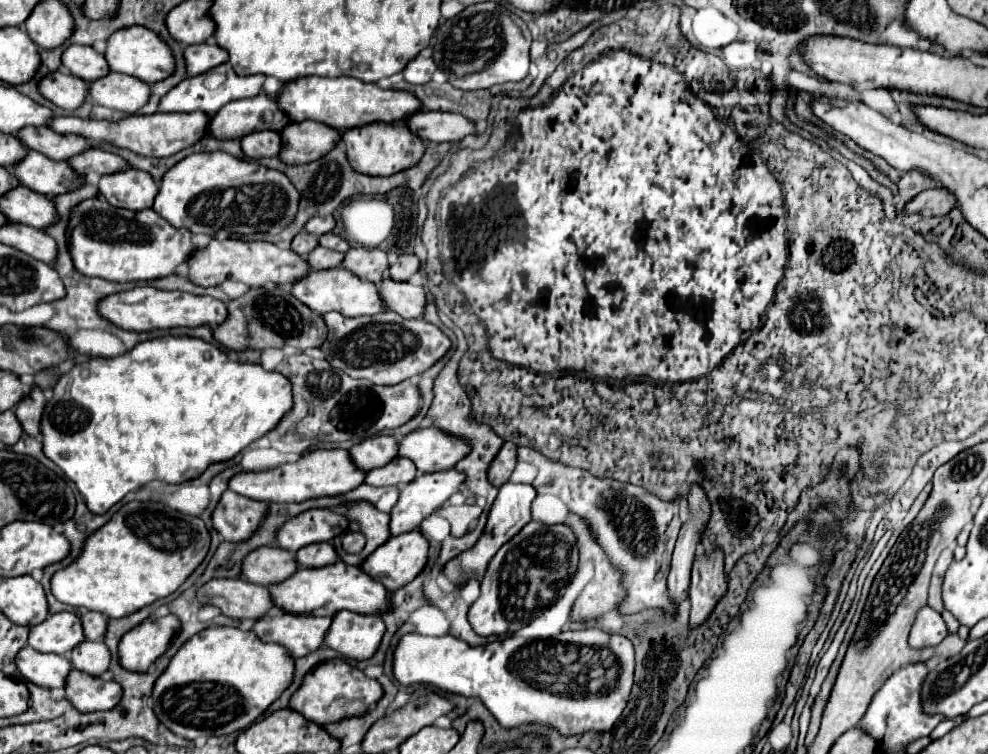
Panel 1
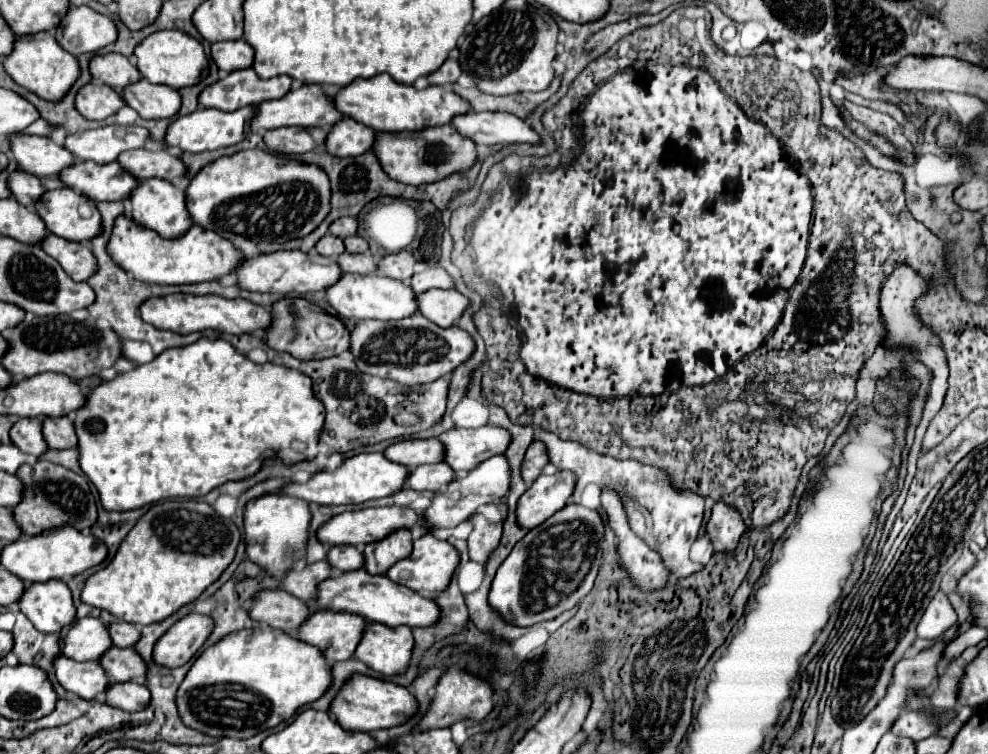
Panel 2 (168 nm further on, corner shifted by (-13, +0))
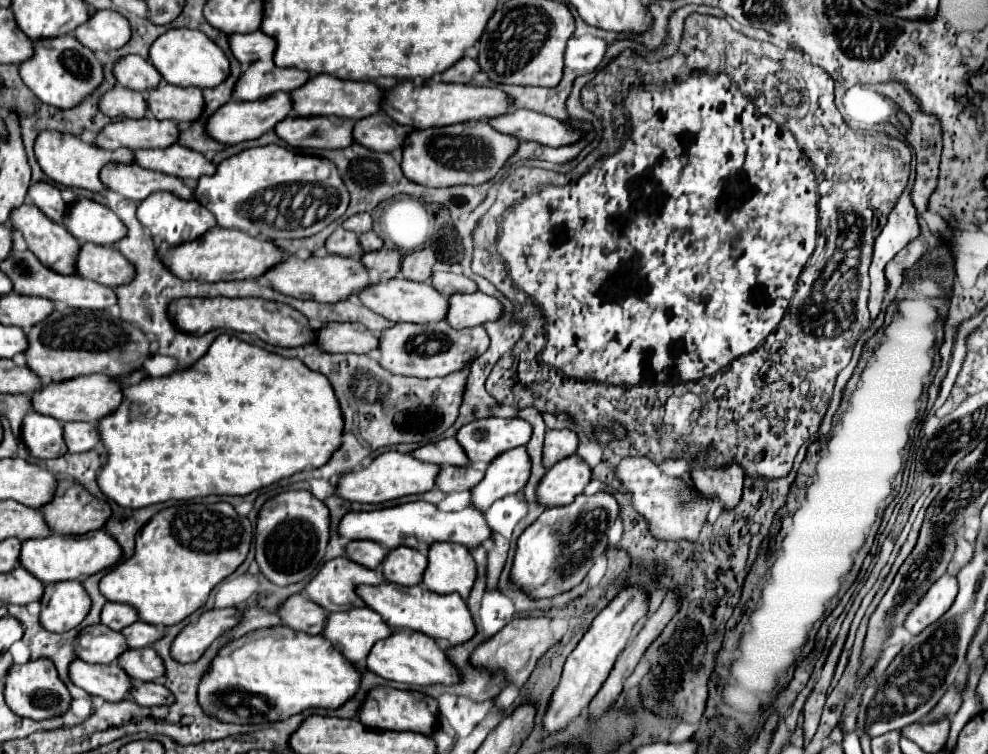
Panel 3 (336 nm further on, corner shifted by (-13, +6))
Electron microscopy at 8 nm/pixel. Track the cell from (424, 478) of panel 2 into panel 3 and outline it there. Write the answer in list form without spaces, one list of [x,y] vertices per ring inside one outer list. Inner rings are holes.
[[[442,466],[442,474],[438,474],[438,488],[442,492],[470,492],[482,478],[484,466]]]

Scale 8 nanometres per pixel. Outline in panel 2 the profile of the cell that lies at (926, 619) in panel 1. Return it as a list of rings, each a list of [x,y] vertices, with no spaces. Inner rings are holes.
[[[938,592],[928,604],[916,632],[918,632],[918,638],[934,640],[934,638],[940,638],[954,624],[956,624],[956,612],[950,606],[948,598],[942,592]]]

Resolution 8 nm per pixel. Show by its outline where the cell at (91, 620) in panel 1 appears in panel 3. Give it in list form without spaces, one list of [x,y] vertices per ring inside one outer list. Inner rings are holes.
[[[142,620],[126,626],[122,630],[122,634],[126,636],[126,642],[130,648],[146,648],[152,646],[156,640],[164,638],[164,630],[154,626],[154,624],[146,624]]]

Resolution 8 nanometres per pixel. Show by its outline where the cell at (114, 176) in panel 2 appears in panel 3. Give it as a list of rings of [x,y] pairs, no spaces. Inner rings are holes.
[[[110,164],[102,170],[102,180],[112,192],[118,192],[130,200],[142,202],[154,192],[170,192],[182,200],[196,200],[194,188],[182,184],[180,178],[162,172],[140,168],[138,164]]]

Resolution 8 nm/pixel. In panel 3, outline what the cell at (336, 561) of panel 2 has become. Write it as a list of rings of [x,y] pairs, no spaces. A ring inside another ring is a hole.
[[[354,540],[346,546],[346,552],[350,556],[350,560],[362,564],[362,566],[368,566],[368,568],[378,568],[384,558],[388,556],[384,546],[378,546],[376,542],[370,542],[370,540]]]

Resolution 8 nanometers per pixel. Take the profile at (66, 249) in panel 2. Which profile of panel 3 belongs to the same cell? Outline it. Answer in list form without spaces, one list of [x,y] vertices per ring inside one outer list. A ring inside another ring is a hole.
[[[82,244],[78,256],[78,274],[108,288],[130,284],[136,276],[136,268],[112,246]]]

